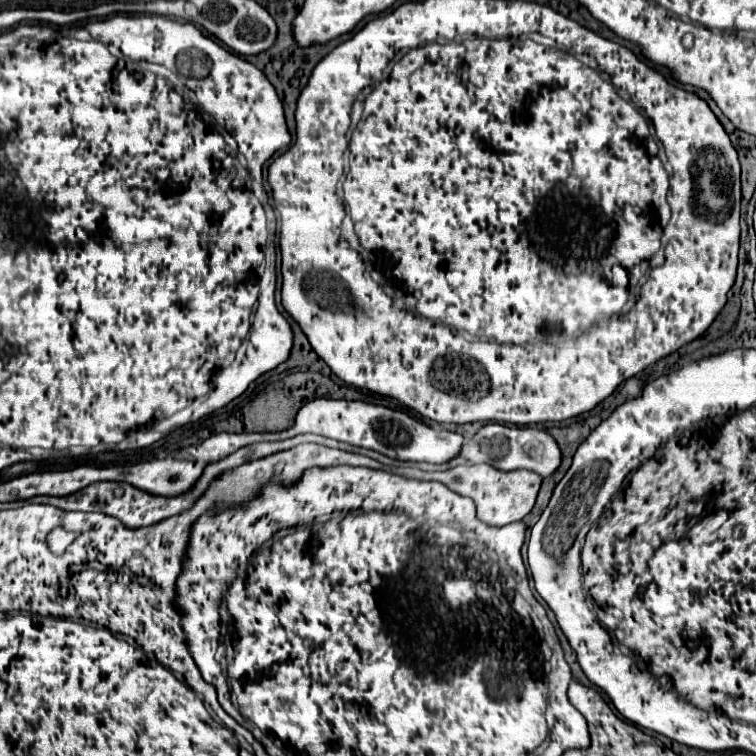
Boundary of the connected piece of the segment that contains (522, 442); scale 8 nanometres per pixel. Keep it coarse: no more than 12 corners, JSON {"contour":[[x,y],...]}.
{"contour":[[489,422],[445,464],[527,468],[549,476],[561,452],[545,430]]}

